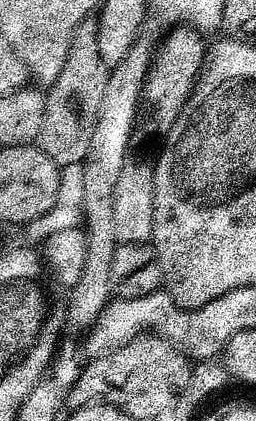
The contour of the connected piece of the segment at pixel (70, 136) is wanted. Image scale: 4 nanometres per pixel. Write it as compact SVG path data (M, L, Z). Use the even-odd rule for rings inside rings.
M84 24L75 33L75 39L69 48L69 56L65 60L65 68L61 68L61 76L50 89L47 114L42 115L45 129L41 139L41 149L56 166L79 168L89 156L90 141L93 140L101 104L104 103L108 75L109 67L105 64L105 60L101 60L98 25Z

